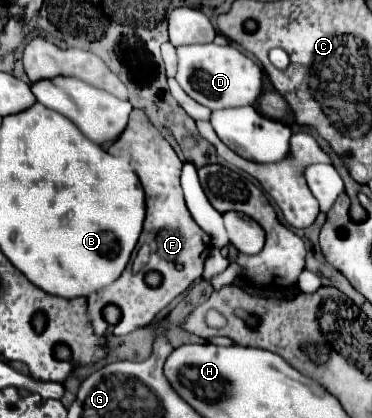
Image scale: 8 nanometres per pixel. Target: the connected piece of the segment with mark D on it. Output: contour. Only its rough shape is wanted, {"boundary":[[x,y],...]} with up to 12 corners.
{"boundary":[[177,46],[179,86],[217,110],[253,104],[261,68],[237,46]]}

